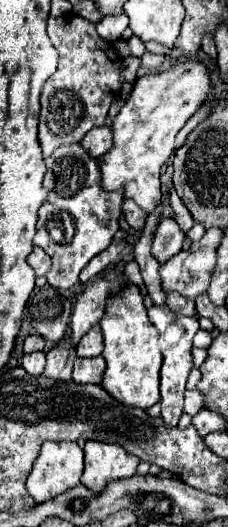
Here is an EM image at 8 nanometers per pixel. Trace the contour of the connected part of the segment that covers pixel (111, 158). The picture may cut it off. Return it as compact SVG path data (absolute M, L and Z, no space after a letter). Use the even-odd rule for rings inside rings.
M196 59L176 63L166 71L138 77L132 97L112 123L114 147L100 157L102 187L106 191L116 191L124 185L126 197L134 199L150 215L162 197L160 167L174 151L174 137L208 99L210 89L210 69Z

